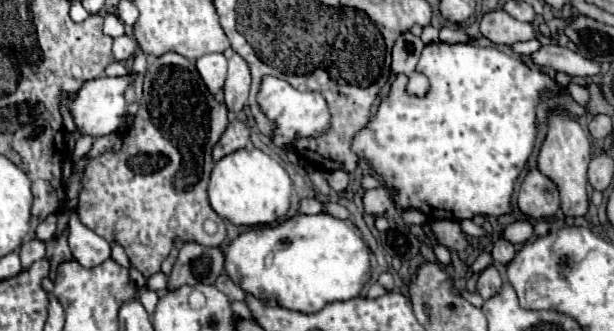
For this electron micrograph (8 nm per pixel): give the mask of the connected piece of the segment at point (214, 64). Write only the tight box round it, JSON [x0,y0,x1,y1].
[196,54,228,94]

